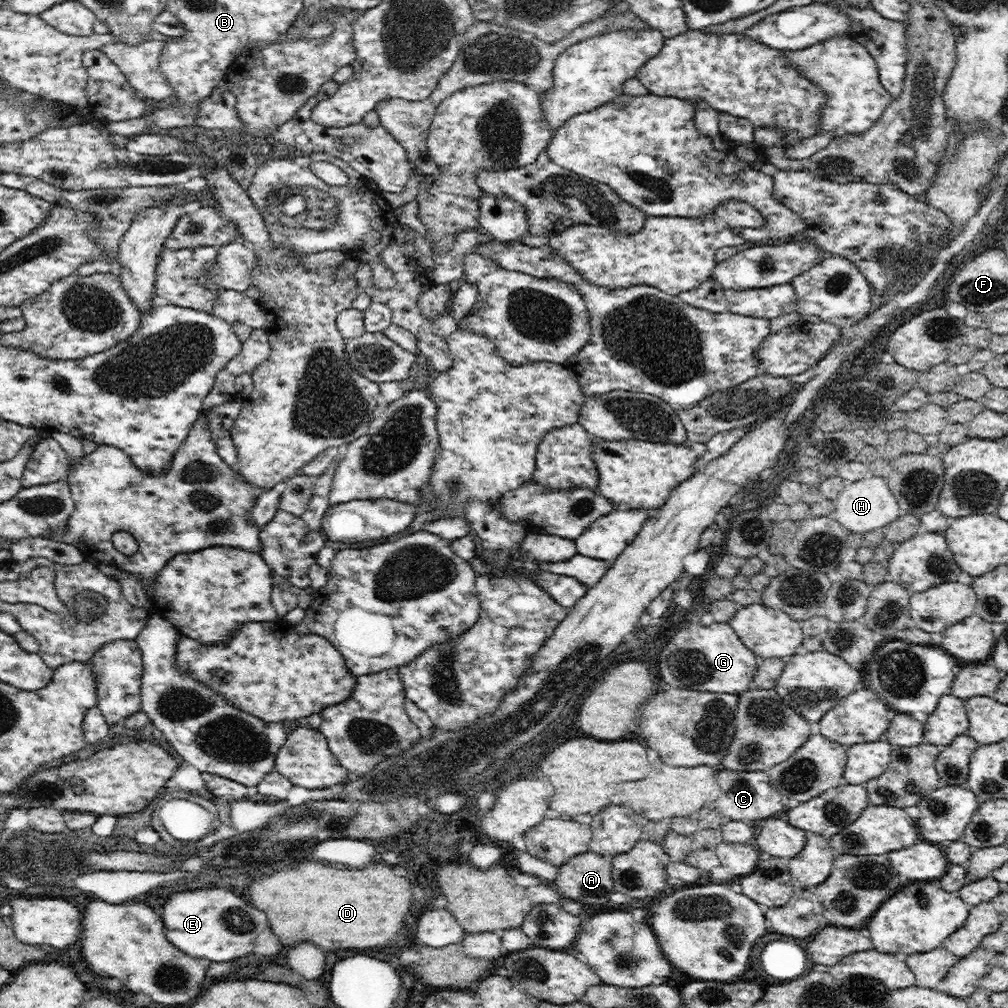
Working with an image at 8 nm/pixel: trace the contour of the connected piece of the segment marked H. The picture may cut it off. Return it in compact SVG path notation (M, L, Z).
M864 478L854 484L846 485L840 496L834 500L834 505L833 518L854 533L882 528L900 516L899 504L889 487L884 482L872 478Z

